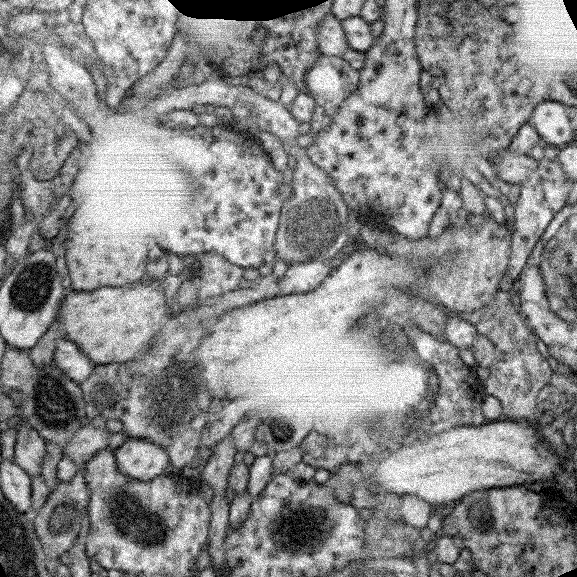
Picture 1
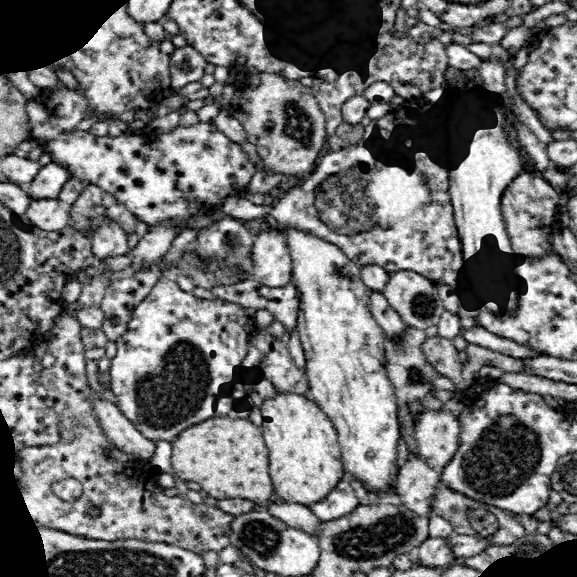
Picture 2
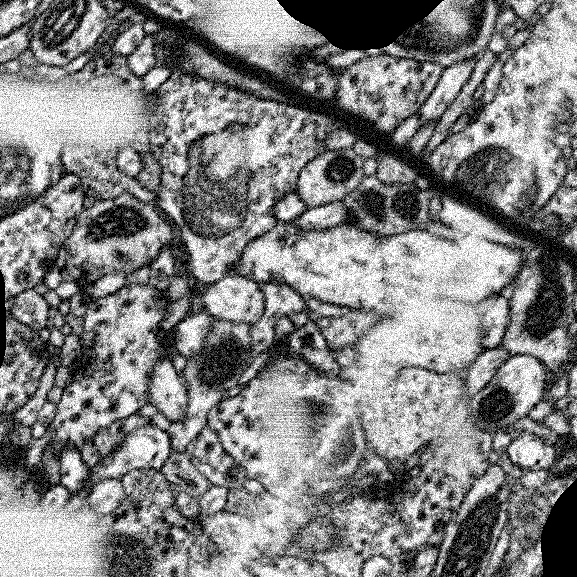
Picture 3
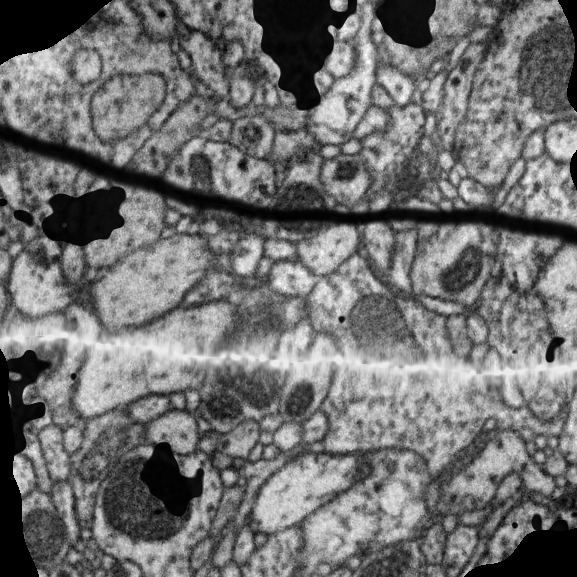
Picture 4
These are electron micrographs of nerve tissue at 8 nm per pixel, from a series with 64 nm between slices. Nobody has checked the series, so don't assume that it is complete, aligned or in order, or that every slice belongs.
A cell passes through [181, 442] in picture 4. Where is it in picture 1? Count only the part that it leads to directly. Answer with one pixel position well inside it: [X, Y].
[138, 461]

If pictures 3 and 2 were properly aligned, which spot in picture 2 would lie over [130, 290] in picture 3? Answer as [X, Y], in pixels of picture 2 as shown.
[240, 156]

